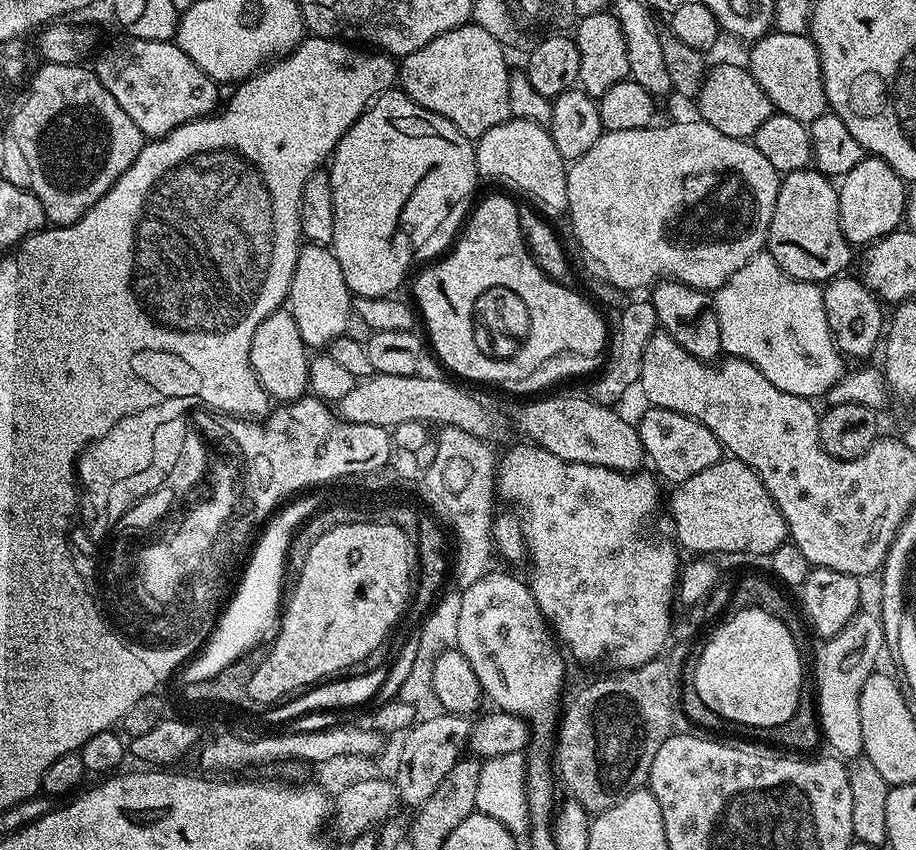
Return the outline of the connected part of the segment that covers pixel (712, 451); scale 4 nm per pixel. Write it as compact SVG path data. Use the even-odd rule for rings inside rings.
M645 407L645 412L638 419L640 441L644 447L647 463L653 464L655 475L661 481L669 480L672 486L686 482L686 478L694 478L694 474L702 474L706 466L714 466L722 459L722 449L718 438L702 422L690 418L686 414L678 414L665 408Z

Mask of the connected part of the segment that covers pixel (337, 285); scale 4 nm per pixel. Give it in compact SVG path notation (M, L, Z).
M305 243L298 254L298 262L294 266L294 278L290 282L290 290L286 301L287 311L291 312L294 322L298 322L298 334L302 334L302 342L309 349L324 350L333 344L339 336L348 331L348 320L353 316L352 301L354 297L346 286L346 278L342 278L342 266L338 266L338 258L331 247L322 244Z

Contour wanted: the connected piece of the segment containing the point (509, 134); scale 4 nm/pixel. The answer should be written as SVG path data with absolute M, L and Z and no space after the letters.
M509 118L486 130L486 134L475 141L474 147L476 170L483 179L485 176L488 180L501 180L520 192L534 196L540 200L539 207L545 213L567 213L568 168L562 154L558 154L558 146L554 146L554 138L545 125Z

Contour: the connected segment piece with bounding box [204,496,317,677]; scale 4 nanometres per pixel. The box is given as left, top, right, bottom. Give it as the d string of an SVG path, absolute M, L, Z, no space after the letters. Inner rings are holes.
M315 497L289 501L278 514L273 513L257 535L242 570L241 577L224 611L212 629L212 635L204 646L212 646L212 677L220 674L240 658L251 653L256 646L275 629L282 608L282 586L286 577L287 553L293 535L297 533L306 515L314 510ZM224 628L224 636L218 636Z

